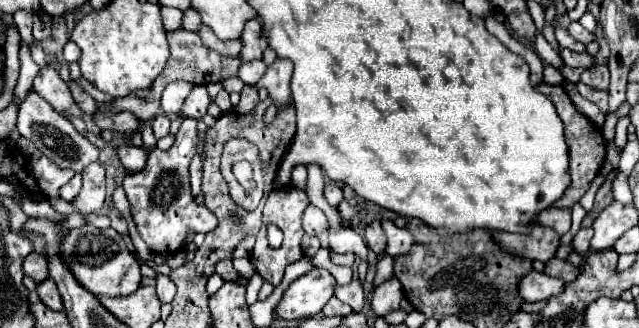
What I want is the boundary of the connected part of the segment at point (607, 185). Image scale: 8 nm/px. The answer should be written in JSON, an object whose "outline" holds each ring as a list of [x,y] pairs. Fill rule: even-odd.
{"outline":[[[612,171],[612,173],[604,179],[602,187],[600,187],[598,193],[596,193],[594,207],[590,212],[588,212],[588,215],[584,217],[582,227],[591,227],[600,212],[612,201],[612,181],[614,181],[616,173],[618,173],[618,171]]]}

